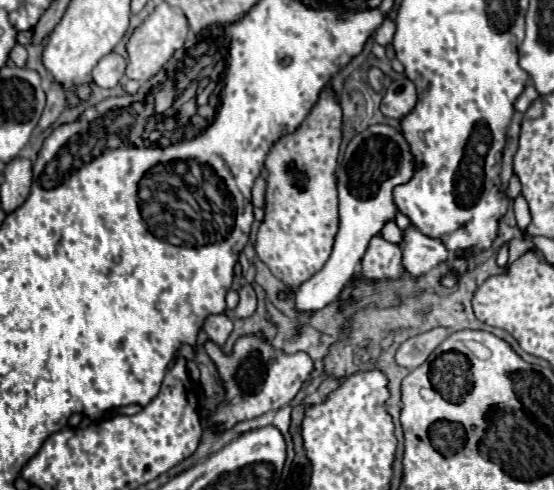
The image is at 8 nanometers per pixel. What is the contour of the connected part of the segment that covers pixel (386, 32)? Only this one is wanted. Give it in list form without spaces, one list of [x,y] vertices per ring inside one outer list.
[[[386,18],[386,20],[382,22],[382,26],[376,30],[374,40],[376,40],[378,44],[386,46],[386,44],[390,44],[390,42],[392,42],[392,38],[394,38],[394,30],[396,30],[396,24],[394,24],[390,18]]]

